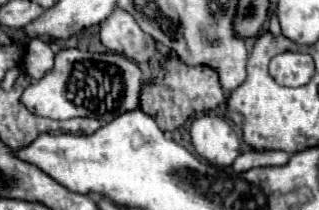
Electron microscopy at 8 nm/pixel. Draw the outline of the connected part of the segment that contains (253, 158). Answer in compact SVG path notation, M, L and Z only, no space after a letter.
M249 150L249 152L241 152L235 162L233 162L233 170L235 172L245 172L257 166L283 166L289 160L287 152L259 152L259 150Z

